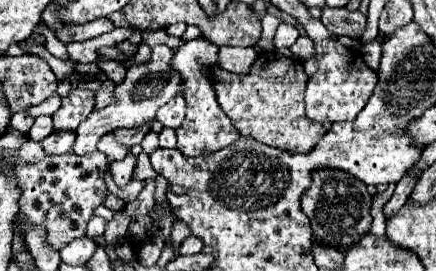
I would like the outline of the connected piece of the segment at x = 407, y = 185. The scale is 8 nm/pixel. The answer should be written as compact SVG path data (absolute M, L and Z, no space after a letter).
M409 174L409 176L405 176L405 178L401 178L401 180L397 182L397 188L395 188L395 192L393 192L393 198L391 198L391 200L387 202L387 206L385 206L385 216L387 216L387 218L389 218L391 214L395 214L395 210L399 210L399 208L409 200L409 196L411 196L417 180L419 180L419 174Z

